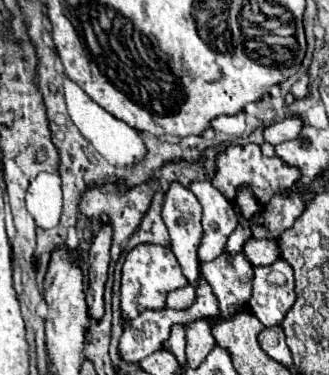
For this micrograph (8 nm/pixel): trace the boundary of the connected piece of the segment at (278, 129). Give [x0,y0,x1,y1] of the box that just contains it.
[264,118,302,146]

